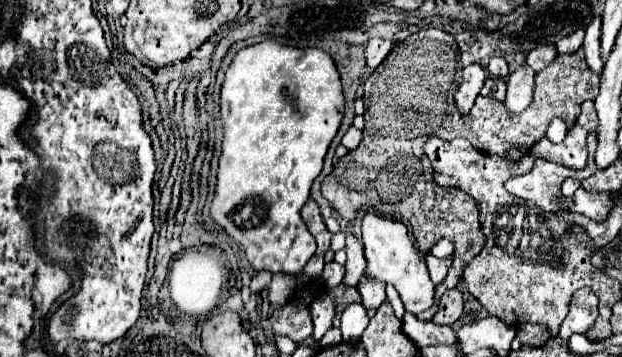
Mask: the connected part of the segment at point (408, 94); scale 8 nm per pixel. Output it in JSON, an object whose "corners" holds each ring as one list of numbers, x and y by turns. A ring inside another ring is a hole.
{"corners":[[422,29,400,41,364,83,362,99,366,105,366,125,358,149,344,155,322,183,322,195,348,223,356,219,360,207,370,205,386,215,406,219,412,225,420,251,430,251,430,247,442,237,454,243,452,269,436,287,432,307,417,315,422,321,431,320,444,291,458,285,464,267,482,251,486,243,486,237,480,231,474,199,460,189,436,187,432,175,428,175,428,167,422,165,424,141,434,135,442,139,464,137,482,153,520,161,522,153,546,135,546,127,554,117,560,117,566,125,572,125,572,121,580,115,580,105,586,99,596,99,600,87,600,77,586,67,584,49,580,49,570,55,558,55,552,65,536,73,532,103,524,113,514,115,500,101,478,97,472,113,468,117,460,117,454,105,450,77,462,75,462,63,454,63,460,63,458,45,454,37,442,29],[432,65,434,73,426,73,428,69,422,69]]}

